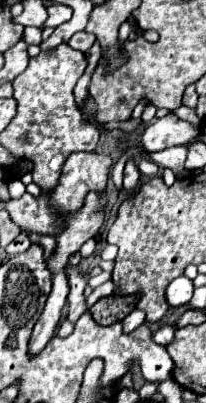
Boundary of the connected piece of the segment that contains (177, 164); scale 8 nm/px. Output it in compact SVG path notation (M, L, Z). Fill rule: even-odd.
M179 146L179 148L165 148L163 152L153 152L149 154L149 158L159 164L161 168L171 168L175 174L181 174L185 170L185 156L187 156L187 148Z

